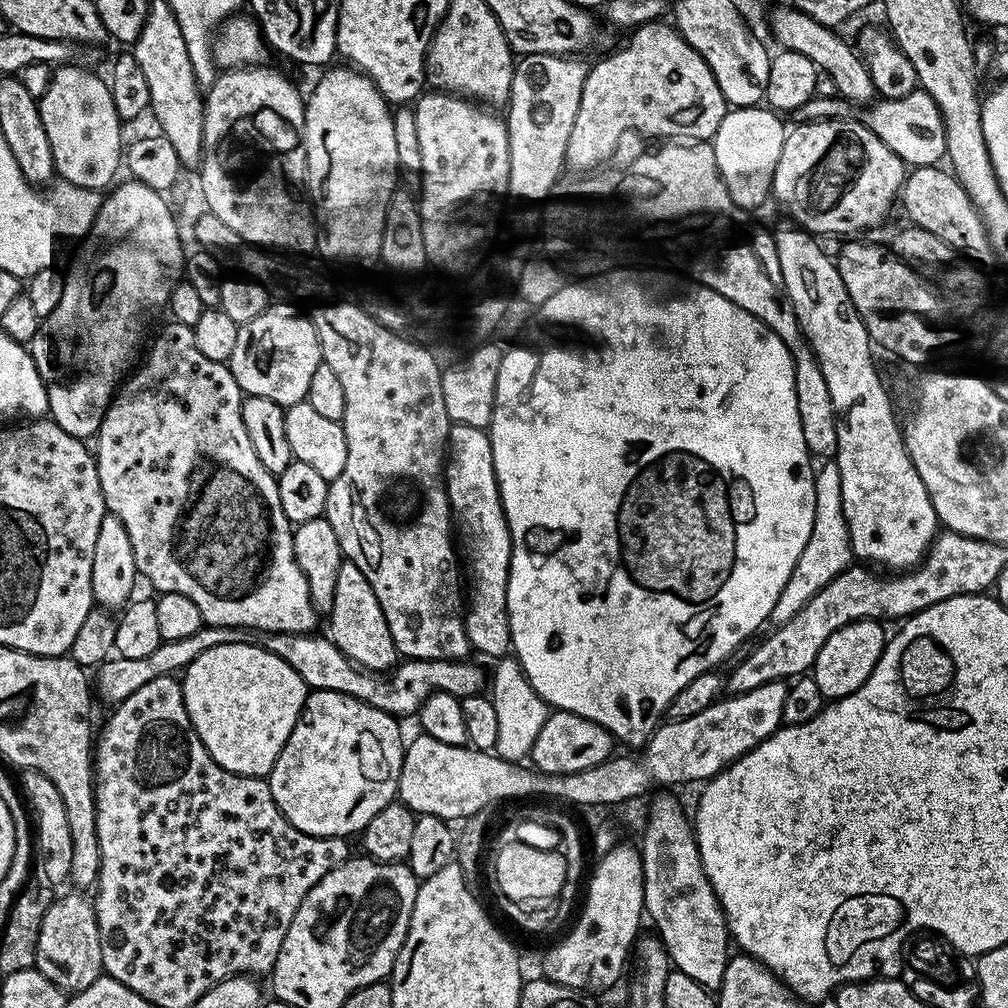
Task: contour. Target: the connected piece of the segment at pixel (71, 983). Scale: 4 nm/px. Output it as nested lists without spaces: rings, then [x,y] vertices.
[[[72,894],[52,900],[50,910],[46,910],[46,918],[39,921],[38,954],[36,967],[54,986],[58,986],[66,994],[75,994],[86,990],[90,982],[94,982],[104,972],[102,966],[102,942],[98,934],[96,909],[87,895]]]

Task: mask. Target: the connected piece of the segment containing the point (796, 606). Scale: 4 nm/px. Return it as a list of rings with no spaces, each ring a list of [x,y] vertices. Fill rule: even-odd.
[[[824,462],[815,469],[814,475],[814,526],[810,526],[810,538],[802,554],[798,554],[798,562],[794,562],[794,571],[790,574],[790,582],[782,586],[782,594],[778,594],[778,602],[774,602],[774,610],[770,610],[769,621],[773,625],[785,624],[834,579],[853,563],[852,543],[846,526],[846,518],[842,514],[842,474],[838,474],[835,462]]]

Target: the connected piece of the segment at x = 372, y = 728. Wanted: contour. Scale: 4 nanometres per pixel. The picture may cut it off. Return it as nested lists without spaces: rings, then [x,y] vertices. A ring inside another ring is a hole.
[[[309,691],[304,700],[304,708],[296,719],[286,746],[278,754],[271,772],[266,779],[270,794],[284,817],[298,830],[311,836],[351,837],[351,832],[363,833],[364,827],[387,804],[397,799],[396,787],[400,781],[400,771],[404,761],[405,741],[400,741],[397,717],[389,712],[363,704],[346,694],[337,692]]]

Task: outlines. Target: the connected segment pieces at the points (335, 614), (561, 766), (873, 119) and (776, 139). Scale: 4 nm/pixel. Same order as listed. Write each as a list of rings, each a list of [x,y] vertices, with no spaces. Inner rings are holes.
[[[345,559],[338,570],[338,582],[334,585],[334,606],[326,614],[328,639],[342,650],[355,664],[367,668],[369,672],[387,673],[396,667],[398,653],[394,638],[390,638],[390,626],[386,626],[386,614],[374,598],[374,589],[366,582],[366,574],[358,570],[353,560]]]
[[[557,709],[549,713],[528,756],[531,765],[541,775],[564,775],[604,764],[611,759],[613,746],[616,746],[616,742],[612,733],[601,724],[573,712]]]
[[[917,90],[902,98],[890,98],[889,100],[880,98],[869,103],[863,112],[862,122],[864,125],[891,152],[898,154],[898,158],[903,160],[905,165],[912,168],[931,168],[939,165],[945,159],[946,134],[944,133],[942,114],[938,110],[934,98],[930,98],[928,92]]]
[[[767,106],[733,107],[724,115],[718,130],[712,135],[710,143],[720,176],[724,179],[730,198],[739,208],[753,210],[769,203],[774,170],[778,166],[778,158],[782,158],[786,135],[786,127],[779,119],[783,120]]]

